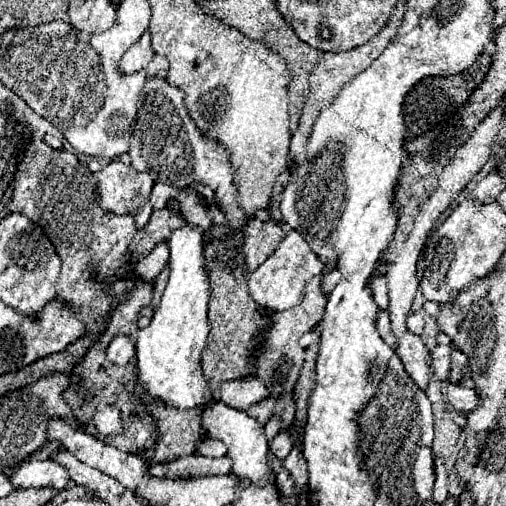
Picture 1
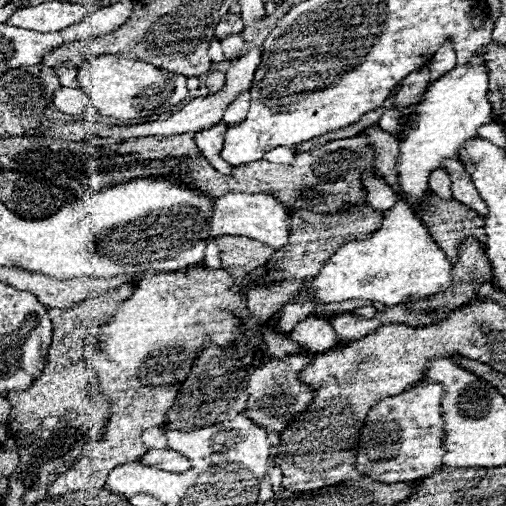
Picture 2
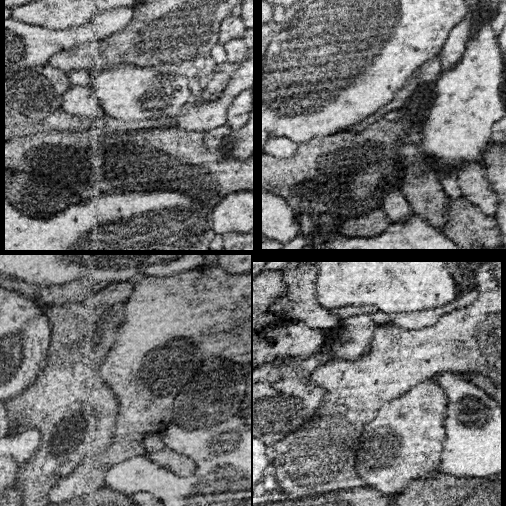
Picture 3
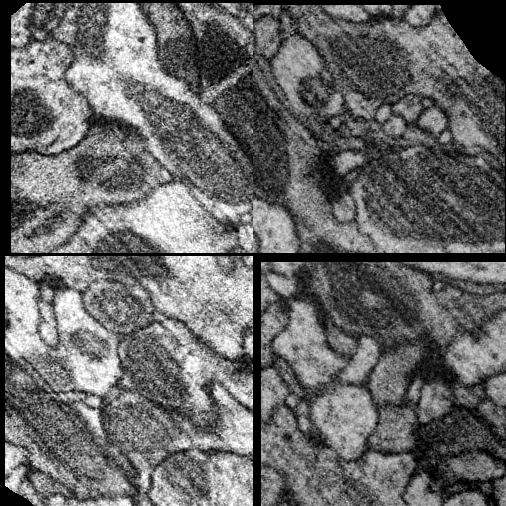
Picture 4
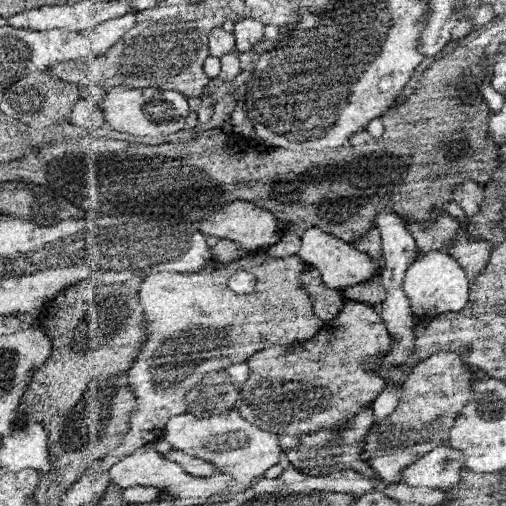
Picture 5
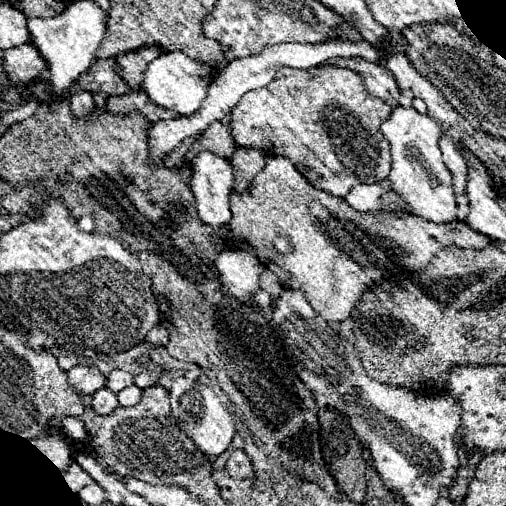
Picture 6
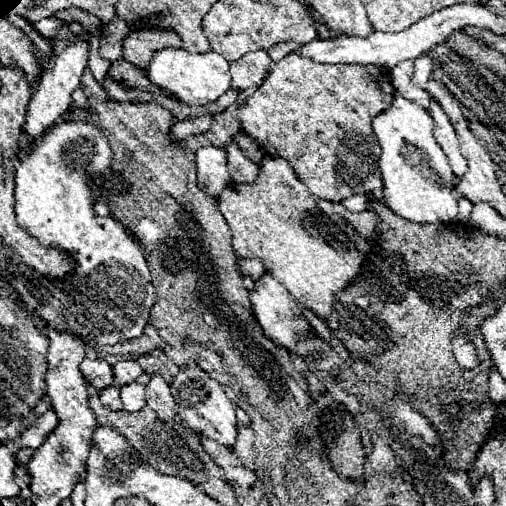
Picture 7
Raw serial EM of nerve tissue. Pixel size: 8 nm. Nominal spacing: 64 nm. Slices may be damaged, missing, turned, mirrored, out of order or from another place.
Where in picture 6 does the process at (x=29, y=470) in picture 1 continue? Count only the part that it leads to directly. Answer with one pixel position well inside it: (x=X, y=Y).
(x=67, y=42)

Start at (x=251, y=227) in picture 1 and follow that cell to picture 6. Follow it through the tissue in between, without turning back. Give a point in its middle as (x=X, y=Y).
(x=269, y=281)

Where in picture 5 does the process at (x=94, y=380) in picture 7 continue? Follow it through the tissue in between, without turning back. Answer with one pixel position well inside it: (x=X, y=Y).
(x=248, y=32)

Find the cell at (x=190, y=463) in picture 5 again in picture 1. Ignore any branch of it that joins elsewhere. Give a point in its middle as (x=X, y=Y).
(x=135, y=58)

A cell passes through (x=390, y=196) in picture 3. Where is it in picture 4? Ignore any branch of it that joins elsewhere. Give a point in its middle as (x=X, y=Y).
(x=369, y=352)

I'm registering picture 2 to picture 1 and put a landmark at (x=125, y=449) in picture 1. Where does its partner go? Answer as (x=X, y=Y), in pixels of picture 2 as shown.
(x=487, y=246)

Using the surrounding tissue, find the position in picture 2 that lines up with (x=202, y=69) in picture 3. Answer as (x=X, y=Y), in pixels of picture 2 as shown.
(x=197, y=72)

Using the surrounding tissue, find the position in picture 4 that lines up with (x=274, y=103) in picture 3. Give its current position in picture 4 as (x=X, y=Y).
(x=376, y=183)

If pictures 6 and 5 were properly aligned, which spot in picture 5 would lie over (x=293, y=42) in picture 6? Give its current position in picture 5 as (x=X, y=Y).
(x=401, y=409)

